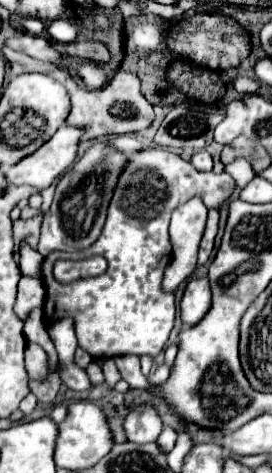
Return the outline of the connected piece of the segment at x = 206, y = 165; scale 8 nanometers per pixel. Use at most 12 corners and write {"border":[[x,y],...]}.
{"border":[[208,151],[192,155],[190,163],[200,171],[212,171]]}

